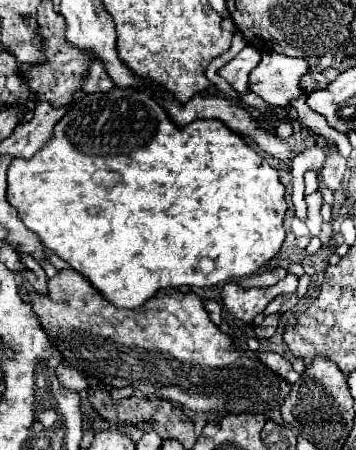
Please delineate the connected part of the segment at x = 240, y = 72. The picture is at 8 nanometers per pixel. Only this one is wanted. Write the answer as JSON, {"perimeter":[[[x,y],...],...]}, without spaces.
{"perimeter":[[[247,45],[247,47],[243,47],[243,51],[235,59],[231,59],[229,63],[225,63],[217,73],[223,79],[227,79],[229,85],[235,91],[243,93],[243,91],[249,91],[247,89],[247,77],[253,71],[253,67],[259,63],[259,59],[261,59],[261,53],[255,47]]]}

